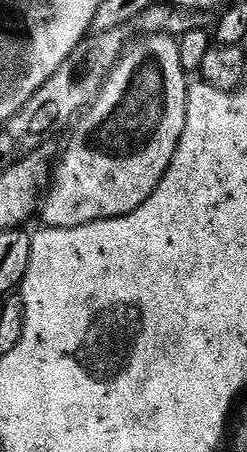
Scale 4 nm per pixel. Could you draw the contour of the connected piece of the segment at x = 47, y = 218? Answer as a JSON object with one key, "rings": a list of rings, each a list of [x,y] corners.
{"rings":[[[144,34],[135,37],[126,47],[126,51],[118,58],[114,66],[106,76],[105,82],[102,83],[94,101],[78,115],[76,121],[69,127],[65,135],[66,147],[62,150],[62,155],[56,158],[52,166],[52,177],[49,187],[40,203],[40,219],[42,218],[43,227],[49,228],[54,232],[61,232],[68,228],[80,228],[93,222],[103,222],[105,218],[123,218],[125,214],[136,212],[140,204],[144,204],[156,192],[160,180],[168,172],[172,160],[176,156],[176,148],[180,144],[180,136],[184,136],[184,124],[188,116],[188,72],[180,64],[180,48],[178,39],[171,38],[168,34]]]}

